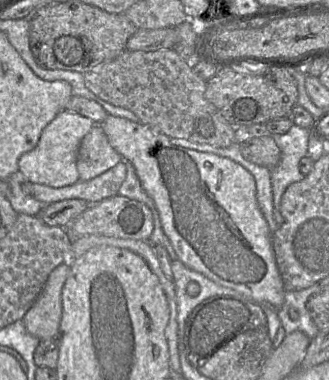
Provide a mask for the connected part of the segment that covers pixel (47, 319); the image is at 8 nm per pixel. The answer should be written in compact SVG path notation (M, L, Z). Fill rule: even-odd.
M70 261L57 266L23 318L27 331L40 341L57 339L62 319L62 290L69 274Z

